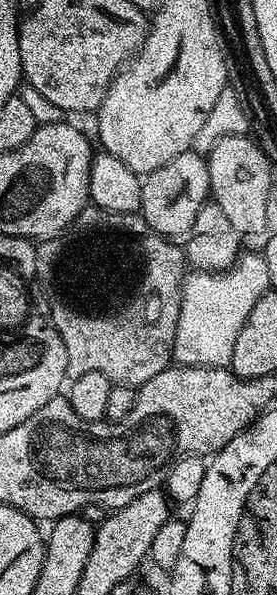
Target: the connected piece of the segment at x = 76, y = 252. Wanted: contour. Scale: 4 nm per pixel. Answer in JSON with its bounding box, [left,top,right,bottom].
[35,207,185,387]

